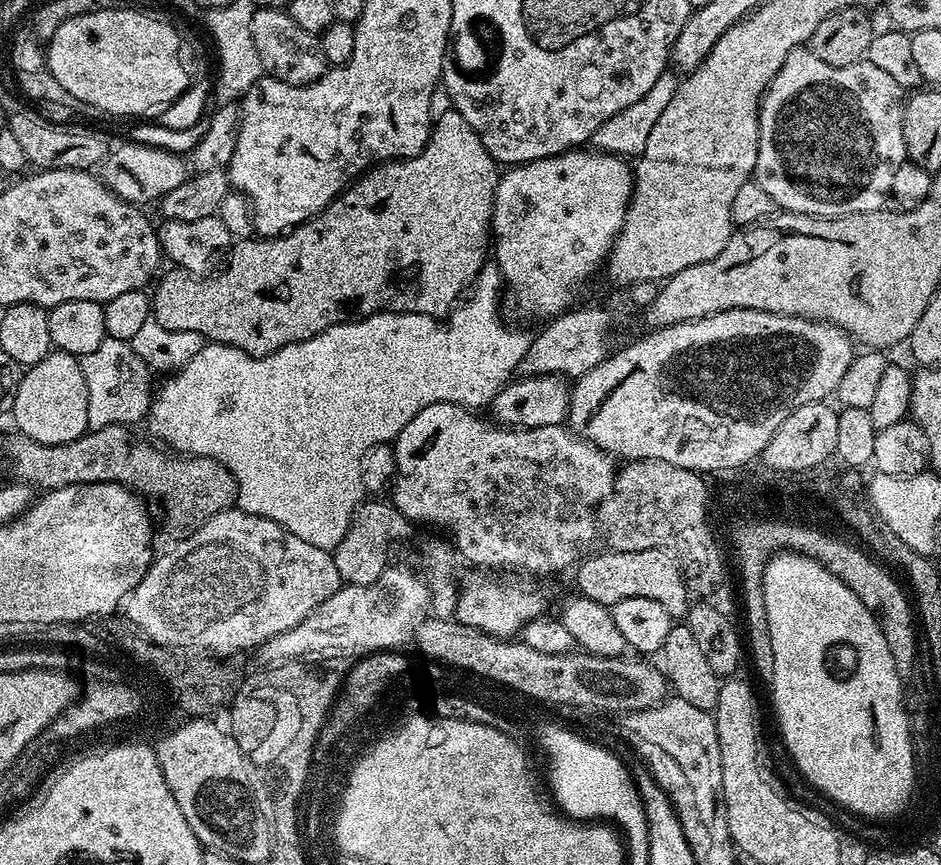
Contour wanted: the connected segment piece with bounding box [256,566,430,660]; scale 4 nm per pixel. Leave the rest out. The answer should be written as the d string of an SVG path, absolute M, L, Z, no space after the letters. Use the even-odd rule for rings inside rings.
M385 567L384 573L372 584L344 584L320 608L315 608L298 626L260 645L256 655L266 660L280 660L287 656L296 656L315 649L363 648L373 647L376 651L400 650L403 644L411 645L416 635L416 627L430 616L430 597L428 585L419 575L403 572L400 568Z

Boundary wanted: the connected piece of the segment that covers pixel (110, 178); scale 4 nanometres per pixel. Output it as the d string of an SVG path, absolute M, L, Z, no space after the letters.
M127 143L121 148L113 147L98 168L100 179L118 198L137 206L155 205L163 196L170 194L170 190L182 186L182 182L188 179L190 168L183 155L150 145Z

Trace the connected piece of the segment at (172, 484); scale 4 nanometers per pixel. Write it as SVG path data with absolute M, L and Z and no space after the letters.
M122 424L108 425L102 429L89 430L74 442L65 444L39 444L28 436L12 434L4 444L4 452L8 455L13 470L16 471L15 479L29 486L35 486L37 489L40 487L40 490L79 484L120 484L124 488L131 488L137 496L160 507L160 516L164 519L165 530L170 535L176 536L172 538L192 536L206 522L210 522L214 514L225 512L227 508L236 504L238 494L236 479L234 474L230 474L230 470L226 470L226 466L222 466L222 462L205 456L173 454L168 450L159 452L155 448L157 447L155 443L152 445L139 440L131 432L132 430L131 427Z

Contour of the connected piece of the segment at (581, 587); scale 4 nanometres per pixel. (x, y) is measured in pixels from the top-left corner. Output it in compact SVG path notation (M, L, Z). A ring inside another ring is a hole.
M603 550L597 556L581 559L575 565L576 588L581 596L590 598L590 602L598 602L611 606L622 602L622 598L650 598L658 602L666 614L673 618L687 617L690 607L690 593L684 573L671 552L654 550L634 550L633 552L613 552Z

